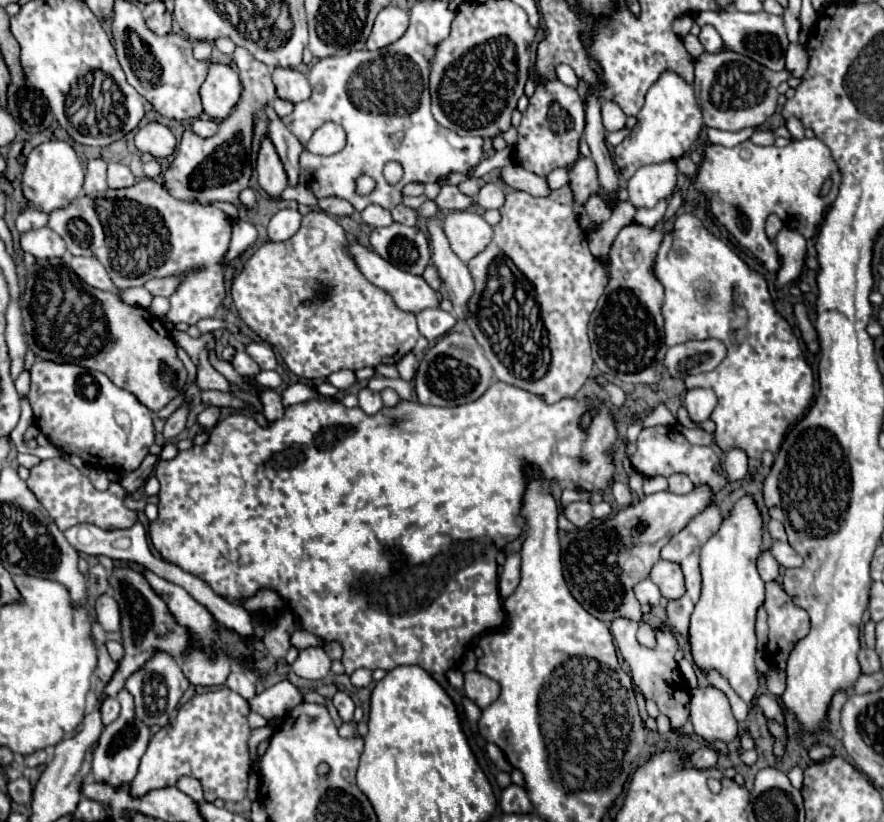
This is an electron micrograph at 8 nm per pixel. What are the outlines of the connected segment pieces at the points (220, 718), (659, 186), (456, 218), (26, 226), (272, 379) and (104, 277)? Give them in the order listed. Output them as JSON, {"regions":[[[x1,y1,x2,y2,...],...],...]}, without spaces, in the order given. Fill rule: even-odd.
{"regions":[[[228,688,194,696,178,710,178,716,170,720,166,728,160,728,150,740,138,774,130,782,132,798,142,798,152,790,176,786,178,778,192,776,200,780,208,802,214,802,216,798,234,802,244,800,250,772,250,756,246,746,250,734,248,712,248,702]],[[676,160,642,166,628,180,630,202,636,208,654,208,658,204,658,200,674,194,676,176,678,176]],[[454,210,442,220,442,230,454,254,468,262,480,254,492,240,492,226,476,212]],[[27,208,18,216,16,228,20,232,28,232,46,226,48,223,48,214,30,208]],[[260,372,260,374,254,376,252,380,254,380,256,384,260,384,262,388,272,388,272,390,280,388,280,384,282,384,282,378,280,378,278,372]],[[92,256,90,258,72,258,70,268,76,272,76,276,82,282,86,282,92,288,100,288,100,290,112,290,114,288,104,266]]]}

